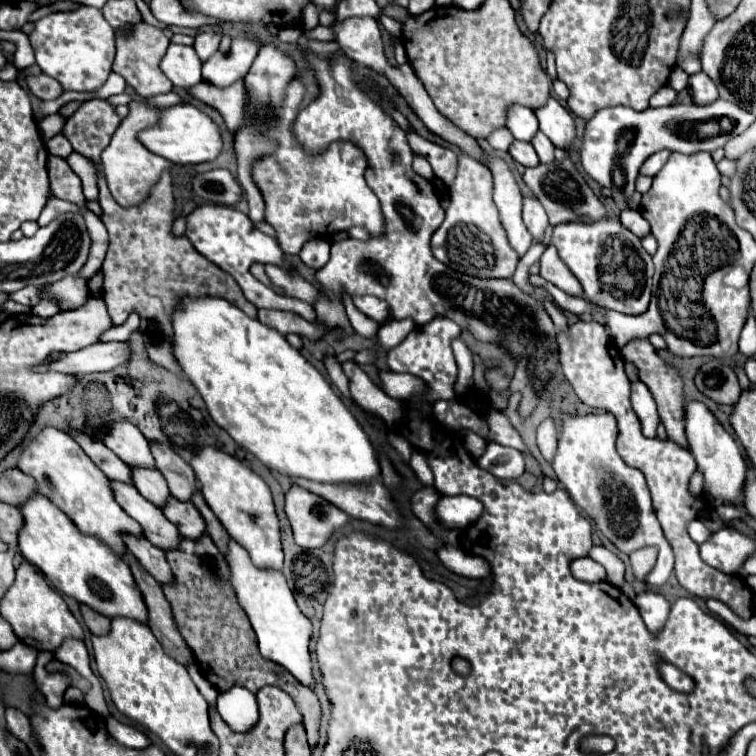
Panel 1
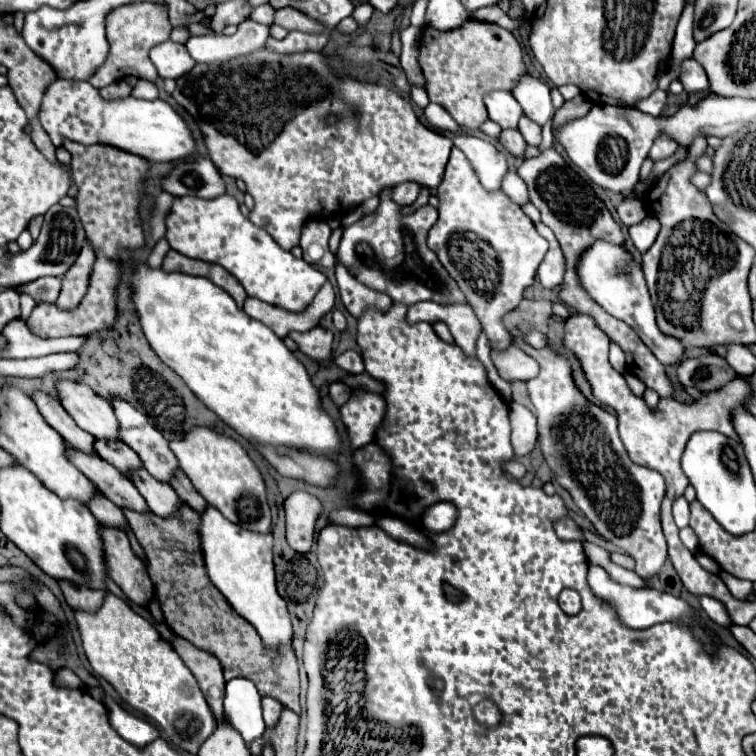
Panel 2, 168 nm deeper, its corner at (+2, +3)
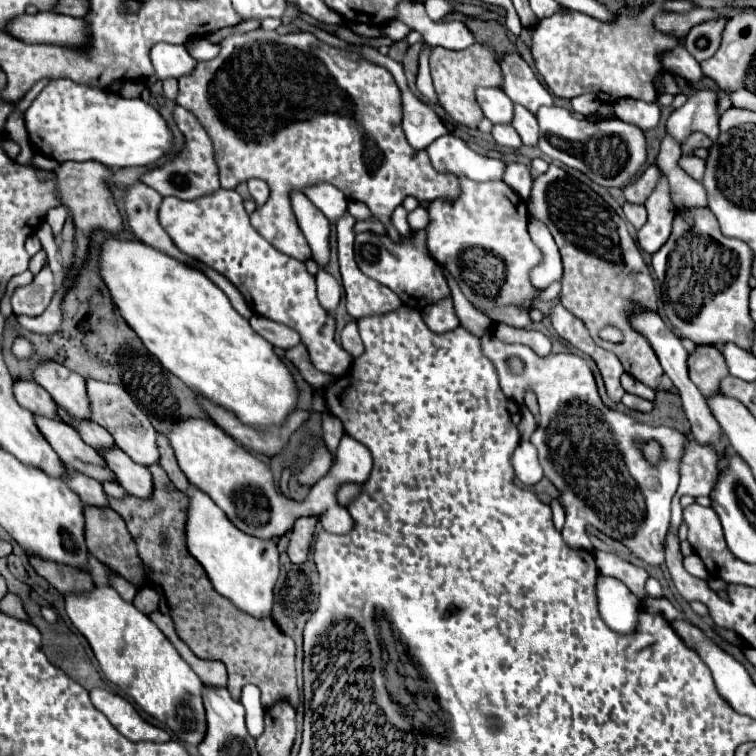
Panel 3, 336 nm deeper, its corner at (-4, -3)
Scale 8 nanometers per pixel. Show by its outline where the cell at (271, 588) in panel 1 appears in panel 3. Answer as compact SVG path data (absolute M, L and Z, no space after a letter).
M190 490L190 508L186 522L186 544L190 554L206 570L214 590L228 598L242 612L252 618L272 618L274 608L274 584L278 580L278 546L274 540L262 540L248 536L222 514L222 510L200 490Z

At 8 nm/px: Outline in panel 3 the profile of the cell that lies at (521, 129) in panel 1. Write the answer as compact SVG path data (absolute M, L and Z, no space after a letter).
M478 88L476 100L492 124L512 124L514 104L500 88Z

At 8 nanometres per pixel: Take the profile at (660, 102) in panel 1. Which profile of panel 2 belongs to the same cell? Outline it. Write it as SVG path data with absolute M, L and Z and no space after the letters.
M656 90L652 96L636 102L634 108L638 108L640 112L646 112L650 116L660 116L664 112L664 104L666 104L666 92Z

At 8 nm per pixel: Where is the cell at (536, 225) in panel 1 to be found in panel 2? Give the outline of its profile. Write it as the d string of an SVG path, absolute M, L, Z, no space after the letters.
M508 170L508 176L504 176L502 190L504 190L518 206L528 204L528 188L526 188L526 184L520 180L520 176L518 176L514 170Z

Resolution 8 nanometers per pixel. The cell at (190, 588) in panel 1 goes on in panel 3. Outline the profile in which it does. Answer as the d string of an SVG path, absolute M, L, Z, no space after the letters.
M150 466L150 470L156 482L154 498L110 498L110 508L124 518L142 562L150 568L150 582L154 582L154 588L160 594L160 612L174 620L176 634L198 658L224 662L228 668L228 692L234 700L240 698L244 684L256 684L262 692L262 706L266 710L278 702L286 702L296 708L300 704L300 696L294 668L294 640L282 634L274 620L254 620L248 614L242 614L242 610L212 588L204 568L186 548L188 496L170 482L160 466Z

